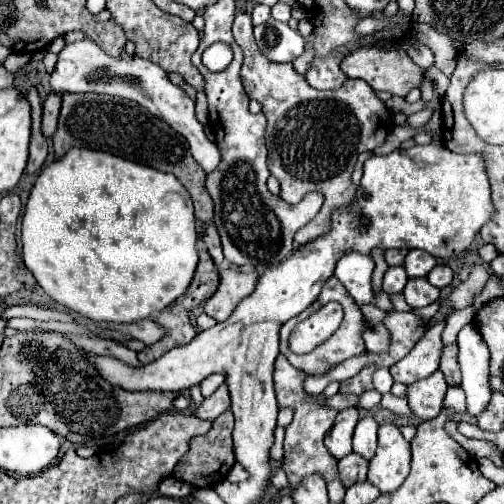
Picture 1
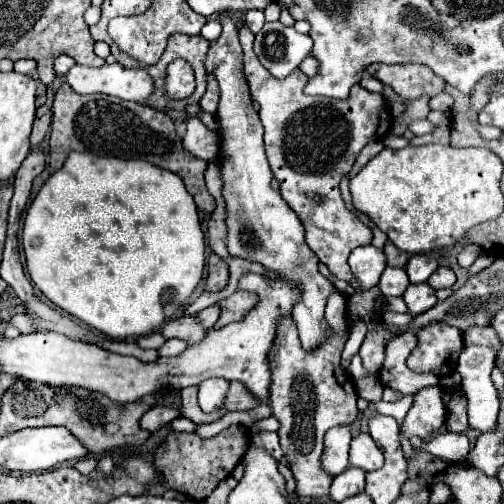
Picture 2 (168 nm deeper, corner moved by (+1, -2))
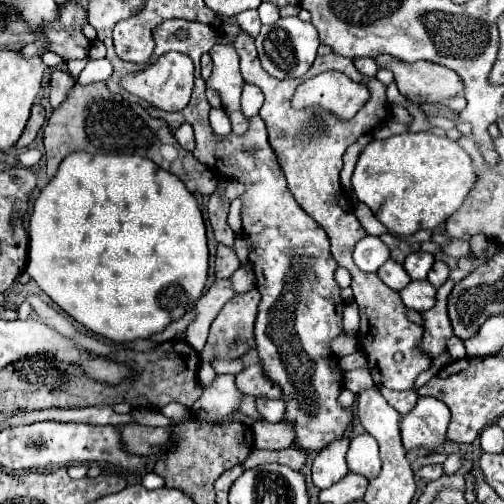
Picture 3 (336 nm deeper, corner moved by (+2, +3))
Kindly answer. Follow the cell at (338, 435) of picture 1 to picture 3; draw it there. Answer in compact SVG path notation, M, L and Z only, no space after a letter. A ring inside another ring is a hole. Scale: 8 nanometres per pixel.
M337 439L333 443L329 443L313 461L313 483L319 487L319 489L327 489L331 487L333 483L341 481L349 469L347 469L347 463L345 463L345 453L347 453L347 447L349 447L349 439Z

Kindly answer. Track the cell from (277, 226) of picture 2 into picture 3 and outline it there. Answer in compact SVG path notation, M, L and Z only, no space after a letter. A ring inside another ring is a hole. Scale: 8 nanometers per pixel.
M217 45L211 51L213 55L213 89L221 93L223 107L231 117L233 133L243 135L247 131L247 117L239 109L243 77L239 71L237 51L229 45Z

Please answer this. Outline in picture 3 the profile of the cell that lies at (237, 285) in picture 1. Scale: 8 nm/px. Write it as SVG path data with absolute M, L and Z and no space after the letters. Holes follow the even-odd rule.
M251 289L247 293L235 295L231 301L223 305L215 321L211 323L211 331L207 337L207 343L201 351L203 361L213 361L213 359L239 359L243 353L247 353L253 347L253 327L255 327L255 317L257 317L257 305L261 301L261 293L257 289Z

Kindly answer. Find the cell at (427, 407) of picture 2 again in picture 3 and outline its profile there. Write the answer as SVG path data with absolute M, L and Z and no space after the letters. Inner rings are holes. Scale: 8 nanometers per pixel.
M419 397L411 413L401 419L401 437L407 457L411 451L427 449L435 451L445 441L447 425L451 419L449 407L433 397Z

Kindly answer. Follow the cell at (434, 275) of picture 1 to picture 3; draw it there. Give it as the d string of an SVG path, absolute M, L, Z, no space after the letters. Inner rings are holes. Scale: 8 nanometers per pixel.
M435 261L427 279L433 287L441 287L447 281L447 277L449 277L449 267L443 261Z

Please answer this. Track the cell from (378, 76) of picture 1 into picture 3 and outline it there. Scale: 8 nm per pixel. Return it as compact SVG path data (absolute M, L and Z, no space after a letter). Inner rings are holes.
M379 55L377 65L393 71L399 93L415 103L443 103L463 93L461 77L431 61L405 63L391 55Z

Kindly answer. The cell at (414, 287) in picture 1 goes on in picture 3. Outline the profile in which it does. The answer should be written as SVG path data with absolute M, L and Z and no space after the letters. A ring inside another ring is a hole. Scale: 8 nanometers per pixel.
M411 281L405 289L399 291L401 301L407 309L413 311L427 311L435 305L435 293L437 289L433 285L429 285L429 281Z

